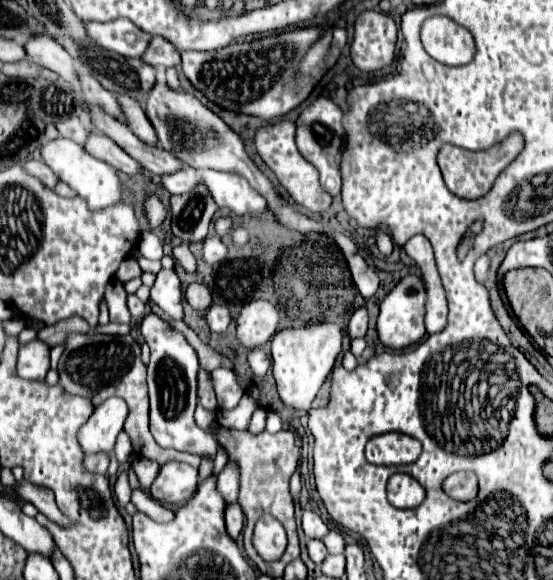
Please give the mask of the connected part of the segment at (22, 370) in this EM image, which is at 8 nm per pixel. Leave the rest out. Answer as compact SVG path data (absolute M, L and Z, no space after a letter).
M40 339L20 345L18 351L18 377L30 381L44 381L50 369L50 347Z

